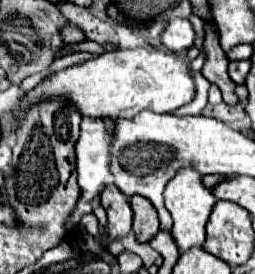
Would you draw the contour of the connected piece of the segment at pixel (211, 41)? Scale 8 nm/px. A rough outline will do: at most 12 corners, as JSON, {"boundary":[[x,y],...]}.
{"boundary":[[205,21],[203,75],[219,85],[223,101],[237,103],[215,21]]}

